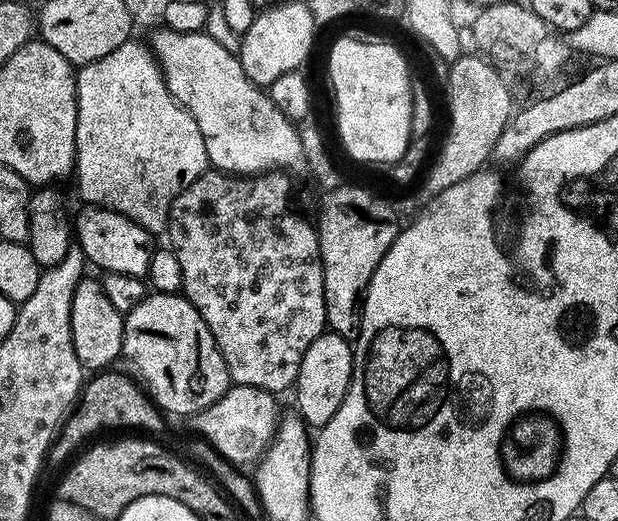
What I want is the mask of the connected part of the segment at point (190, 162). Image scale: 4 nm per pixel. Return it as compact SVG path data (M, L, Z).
M137 41L123 43L114 53L106 53L93 63L76 71L76 169L74 183L78 187L88 175L88 191L100 199L100 207L122 213L127 219L141 223L150 233L164 227L172 205L193 182L209 170L206 141L187 109L176 102L164 84L164 73L151 50Z

